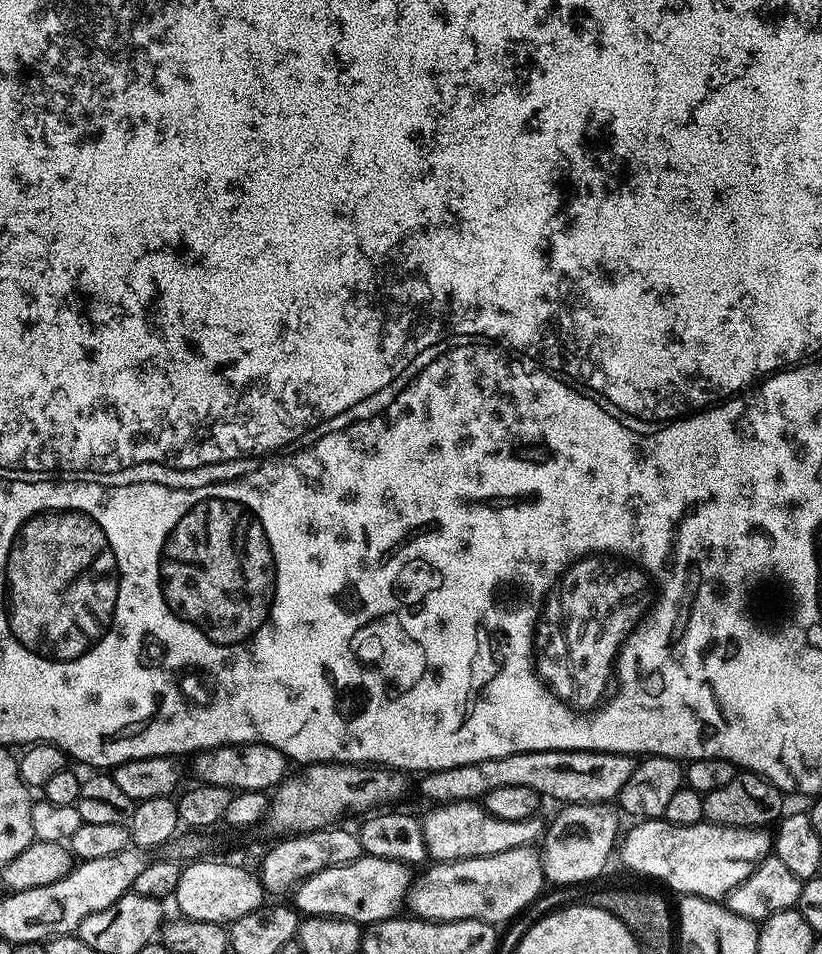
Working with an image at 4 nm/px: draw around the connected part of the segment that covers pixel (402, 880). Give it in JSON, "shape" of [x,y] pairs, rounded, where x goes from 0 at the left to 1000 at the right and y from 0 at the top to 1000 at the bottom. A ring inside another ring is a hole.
{"shape":[[[438,896],[433,901],[426,903],[425,906],[415,906],[412,910],[394,910],[391,914],[384,914],[383,917],[376,918],[373,922],[369,923],[364,928],[360,937],[360,944],[358,944],[359,951],[364,953],[366,957],[375,960],[411,960],[415,964],[431,964],[439,971],[446,971],[454,969],[457,964],[474,964],[478,960],[483,959],[488,955],[487,951],[493,950],[494,944],[499,939],[499,932],[504,927],[504,918],[501,922],[502,911],[495,906],[490,906],[484,901],[471,901],[470,899],[455,899],[454,897]]]}

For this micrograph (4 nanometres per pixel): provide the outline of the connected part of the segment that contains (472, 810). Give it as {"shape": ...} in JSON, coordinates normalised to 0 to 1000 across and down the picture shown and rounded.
{"shape":[[[556,839],[527,847],[530,848],[521,856],[515,856],[513,863],[521,896],[530,904],[571,901],[578,897],[595,897],[611,891],[636,889],[646,886],[652,875],[658,875],[656,858],[616,862],[611,857],[597,855],[592,847],[572,839]]]}

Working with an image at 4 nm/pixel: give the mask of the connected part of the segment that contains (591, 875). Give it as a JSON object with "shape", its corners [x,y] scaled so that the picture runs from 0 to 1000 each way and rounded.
{"shape":[[[738,842],[692,843],[682,846],[681,856],[678,857],[672,873],[661,877],[662,885],[667,888],[659,893],[663,901],[662,916],[670,926],[673,922],[676,927],[710,927],[734,916],[735,909],[740,906],[740,896],[743,895],[745,888],[747,893],[755,875],[755,852],[746,847]]]}

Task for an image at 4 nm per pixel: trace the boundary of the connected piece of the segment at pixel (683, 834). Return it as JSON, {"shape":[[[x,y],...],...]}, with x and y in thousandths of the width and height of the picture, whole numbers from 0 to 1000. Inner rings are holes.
{"shape":[[[783,857],[770,864],[774,865],[765,870],[764,877],[762,872],[753,890],[760,908],[779,918],[794,918],[796,921],[814,927],[822,937],[856,939],[860,943],[884,940],[904,922],[912,920],[921,906],[931,901],[942,889],[940,877],[927,868],[894,868],[865,862],[853,862],[844,866],[820,866],[807,857]]]}

